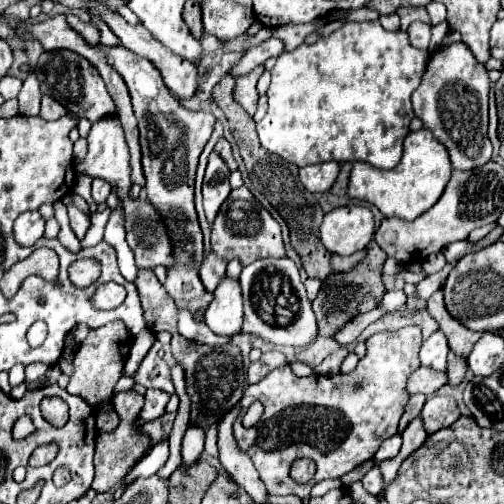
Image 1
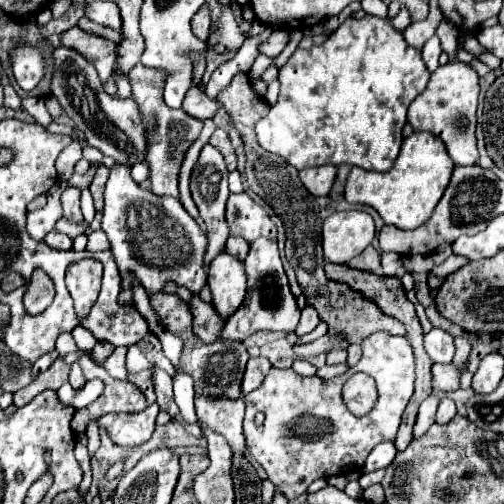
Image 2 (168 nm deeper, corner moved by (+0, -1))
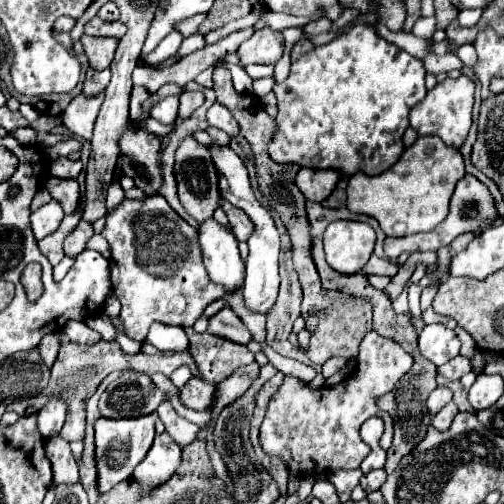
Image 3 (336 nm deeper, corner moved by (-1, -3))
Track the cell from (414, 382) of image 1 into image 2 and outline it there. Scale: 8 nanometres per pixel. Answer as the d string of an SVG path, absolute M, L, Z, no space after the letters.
M434 364L432 366L432 388L436 392L458 390L458 372L452 364Z

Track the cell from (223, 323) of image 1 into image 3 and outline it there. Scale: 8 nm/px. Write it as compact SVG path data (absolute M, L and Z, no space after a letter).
M209 218L199 224L199 244L203 252L203 264L213 282L223 284L227 292L243 286L245 264L239 256L237 240L233 232Z

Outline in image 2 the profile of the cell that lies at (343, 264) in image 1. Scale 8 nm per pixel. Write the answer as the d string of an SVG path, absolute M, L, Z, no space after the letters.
M368 246L360 256L352 258L346 266L364 272L380 272L380 252L374 246Z

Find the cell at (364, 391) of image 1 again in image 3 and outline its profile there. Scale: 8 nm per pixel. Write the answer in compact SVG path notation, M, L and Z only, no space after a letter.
M369 332L357 356L355 370L333 388L309 388L305 382L287 376L283 386L275 392L267 416L261 424L261 446L267 454L281 456L289 468L289 494L297 492L299 480L309 472L331 472L335 468L357 468L371 448L361 440L359 428L371 418L379 416L385 422L385 432L379 440L383 450L389 450L393 440L393 420L377 406L377 400L391 392L399 376L407 372L413 358L393 340Z

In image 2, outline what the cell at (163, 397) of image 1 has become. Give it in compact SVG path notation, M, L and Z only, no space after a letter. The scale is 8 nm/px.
M154 402L146 410L130 414L130 412L120 412L120 414L104 414L98 418L98 426L108 432L108 436L122 446L138 446L150 438L156 426L156 416L158 416L160 406Z

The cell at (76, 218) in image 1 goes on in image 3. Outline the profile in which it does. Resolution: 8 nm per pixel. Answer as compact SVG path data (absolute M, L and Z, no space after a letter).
M49 178L47 190L53 200L57 200L63 208L63 212L75 212L79 204L79 182L77 180L61 180L61 178Z

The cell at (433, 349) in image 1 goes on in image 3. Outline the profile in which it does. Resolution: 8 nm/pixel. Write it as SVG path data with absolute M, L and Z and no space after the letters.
M441 324L425 326L423 332L419 334L421 354L437 366L455 358L459 354L459 346L461 344L459 344L457 334L445 326L441 326Z

